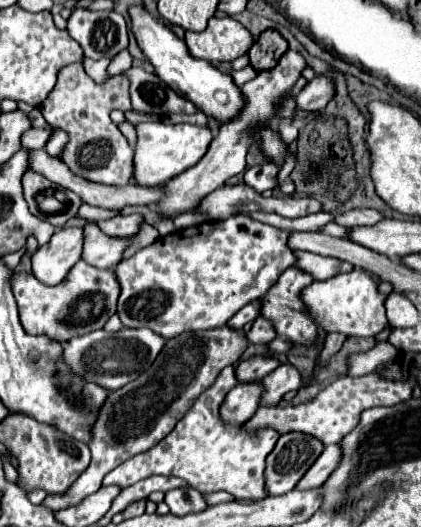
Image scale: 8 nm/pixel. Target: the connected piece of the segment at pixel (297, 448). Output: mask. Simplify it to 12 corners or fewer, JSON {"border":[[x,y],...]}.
{"border":[[280,435],[266,457],[266,491],[294,489],[322,443]]}

